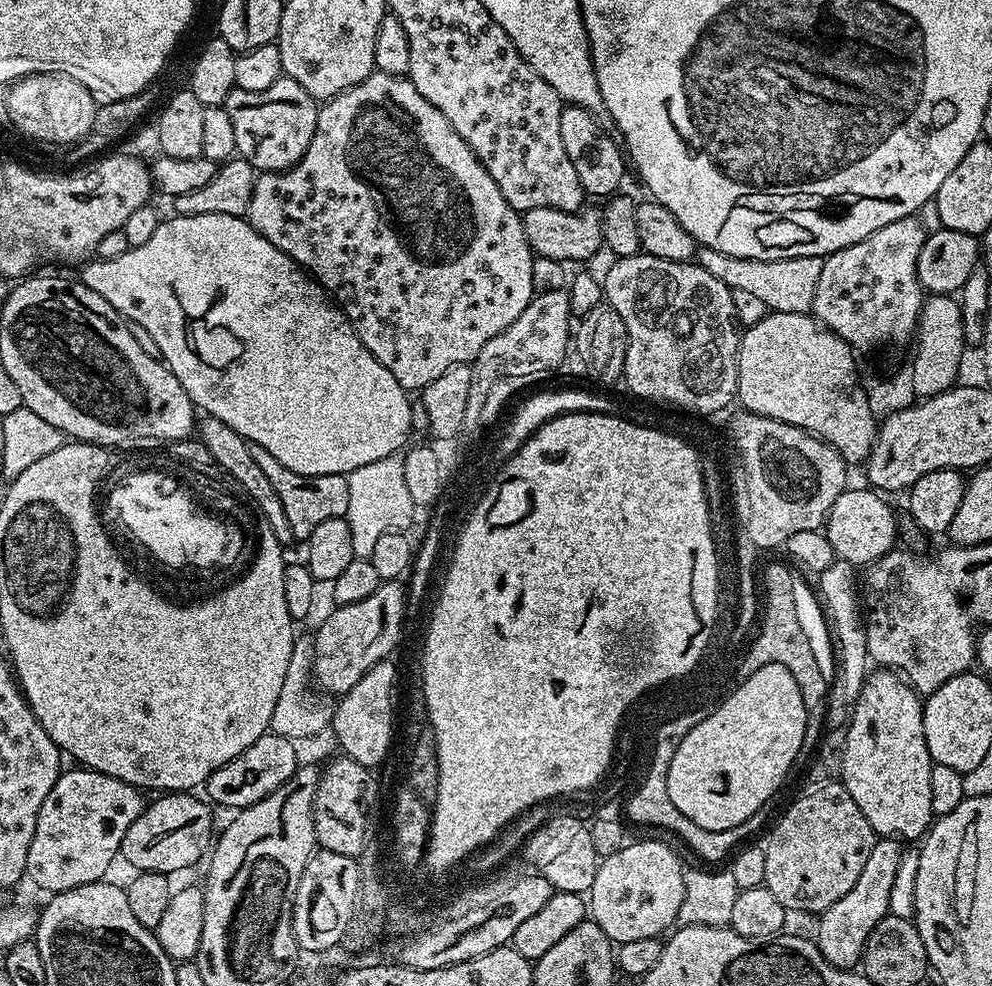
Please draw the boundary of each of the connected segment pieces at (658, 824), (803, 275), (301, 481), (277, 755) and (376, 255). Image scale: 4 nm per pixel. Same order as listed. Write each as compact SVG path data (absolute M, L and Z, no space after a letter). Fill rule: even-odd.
M660 748L660 752L656 752L656 764L652 765L652 776L648 776L648 788L644 788L644 792L636 795L636 800L632 800L631 823L636 826L645 824L648 828L661 828L664 832L673 832L698 859L705 860L705 865L716 866L720 864L719 860L727 861L733 855L734 850L739 849L747 841L744 839L751 832L756 832L763 826L763 815L757 814L746 818L746 822L742 822L730 830L721 832L702 830L702 826L698 826L698 822L690 822L690 818L686 818L686 814L682 814L682 810L678 810L678 806L674 806L674 802L670 802L670 794L666 790L670 758L674 758L672 748Z
M701 247L698 252L701 268L714 274L732 290L743 290L755 295L773 312L782 314L811 313L814 302L814 289L818 287L818 278L822 274L824 257L799 256L798 258L778 258L777 260L755 260L754 258L734 258L718 250Z
M250 444L250 455L254 457L254 462L258 462L266 478L270 478L270 486L274 486L274 494L278 494L282 502L282 510L286 510L286 519L290 522L290 530L297 541L307 541L308 536L314 534L314 529L321 522L346 516L347 507L350 505L350 486L347 475L294 474L294 470L286 470L286 466L282 466L282 462L278 462L278 458L270 454L270 450L262 450L262 446L257 444Z
M266 734L258 738L254 746L246 746L246 750L238 754L238 758L226 762L226 766L210 774L210 778L206 781L209 796L207 799L213 805L221 804L224 808L232 808L231 810L249 808L254 802L266 798L266 794L274 794L274 790L278 790L282 782L286 782L296 773L297 767L291 739Z
M373 70L365 80L358 82L358 86L323 101L316 113L314 138L310 138L310 146L306 146L306 154L302 154L299 162L284 172L262 172L257 175L246 219L253 230L266 238L266 242L278 246L278 250L285 252L317 284L321 284L325 292L334 297L335 303L344 311L344 317L352 323L352 329L358 334L362 346L366 346L366 350L370 350L370 354L374 354L374 358L378 358L378 362L382 362L382 366L394 374L398 386L402 386L409 394L428 388L430 382L442 378L450 366L471 365L482 346L495 335L502 334L522 314L534 295L531 284L534 253L526 242L521 213L515 212L510 202L502 198L498 182L490 178L470 146L466 146L454 126L446 122L442 110L438 110L438 106L430 106L430 102L418 94L407 76L391 76Z

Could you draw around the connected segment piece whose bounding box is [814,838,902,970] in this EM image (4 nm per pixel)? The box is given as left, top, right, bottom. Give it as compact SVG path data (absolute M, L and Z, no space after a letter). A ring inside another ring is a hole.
M891 838L877 839L870 850L870 858L866 858L866 866L862 866L862 874L858 874L858 882L854 882L849 892L842 894L842 898L838 898L834 906L819 913L820 925L816 928L814 939L826 962L836 968L852 970L863 961L864 947L874 926L878 926L878 922L882 922L882 918L889 915L888 899L901 853L901 841Z

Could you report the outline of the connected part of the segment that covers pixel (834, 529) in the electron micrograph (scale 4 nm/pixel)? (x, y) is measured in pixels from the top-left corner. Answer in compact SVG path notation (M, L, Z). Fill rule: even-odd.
M849 487L834 502L828 511L826 534L830 538L830 546L834 546L837 557L855 566L867 566L872 561L882 558L893 551L896 540L896 516L887 504L885 497L871 487Z

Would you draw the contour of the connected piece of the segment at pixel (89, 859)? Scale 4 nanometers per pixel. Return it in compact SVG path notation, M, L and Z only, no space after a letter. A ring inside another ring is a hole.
M72 766L69 772L68 769L61 771L54 782L54 790L46 794L46 802L42 802L42 810L38 810L34 842L30 842L30 854L26 854L27 879L32 879L44 894L74 890L78 886L105 879L112 863L120 856L122 838L126 838L126 830L130 830L130 826L134 826L136 819L144 813L144 796L145 793L133 784L110 778L101 772L93 772L91 768Z

